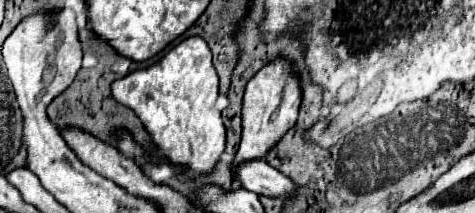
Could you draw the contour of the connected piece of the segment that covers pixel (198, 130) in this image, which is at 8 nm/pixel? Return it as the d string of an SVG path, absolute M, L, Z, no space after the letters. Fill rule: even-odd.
M190 37L168 51L156 65L114 81L112 95L138 115L158 151L172 165L182 165L194 175L214 171L226 147L226 131L218 109L218 75L204 39Z

